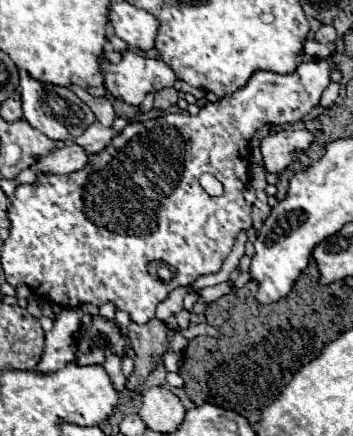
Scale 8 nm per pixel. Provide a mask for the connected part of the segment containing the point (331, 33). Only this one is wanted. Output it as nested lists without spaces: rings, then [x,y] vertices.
[[[331,24],[321,26],[321,28],[315,32],[315,40],[321,42],[321,44],[329,44],[329,46],[331,46],[331,44],[337,40],[337,32],[335,32],[335,28],[333,28]]]

